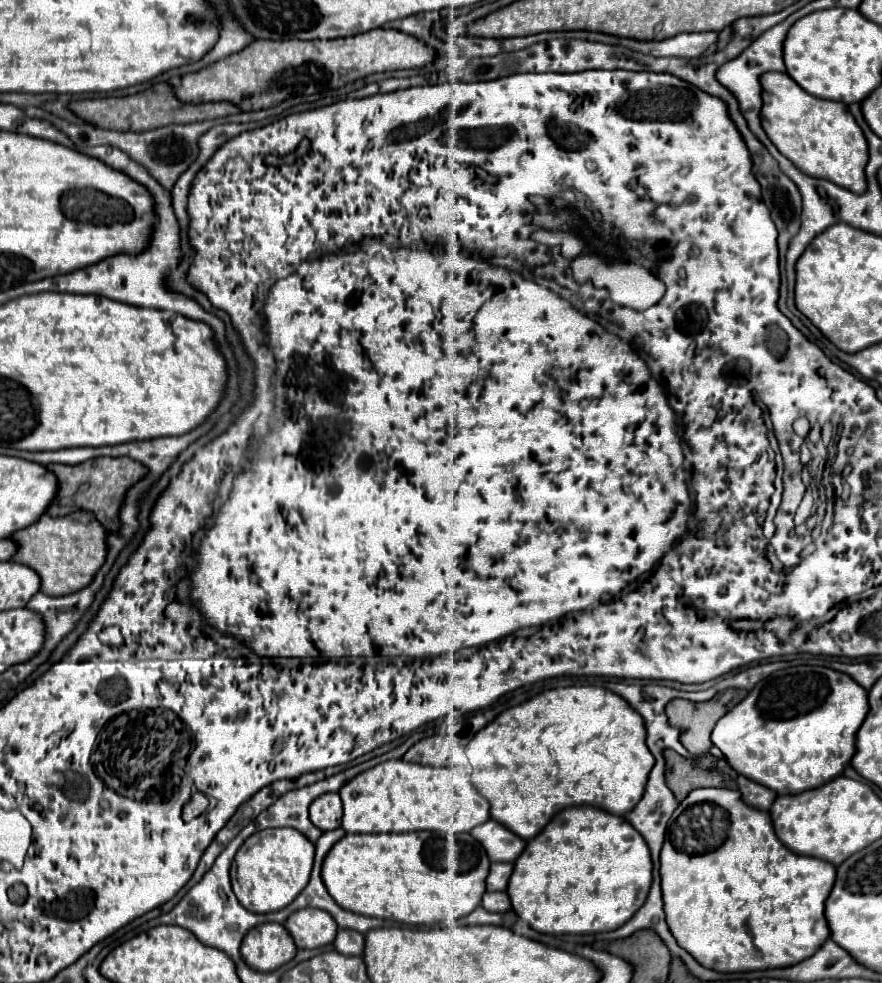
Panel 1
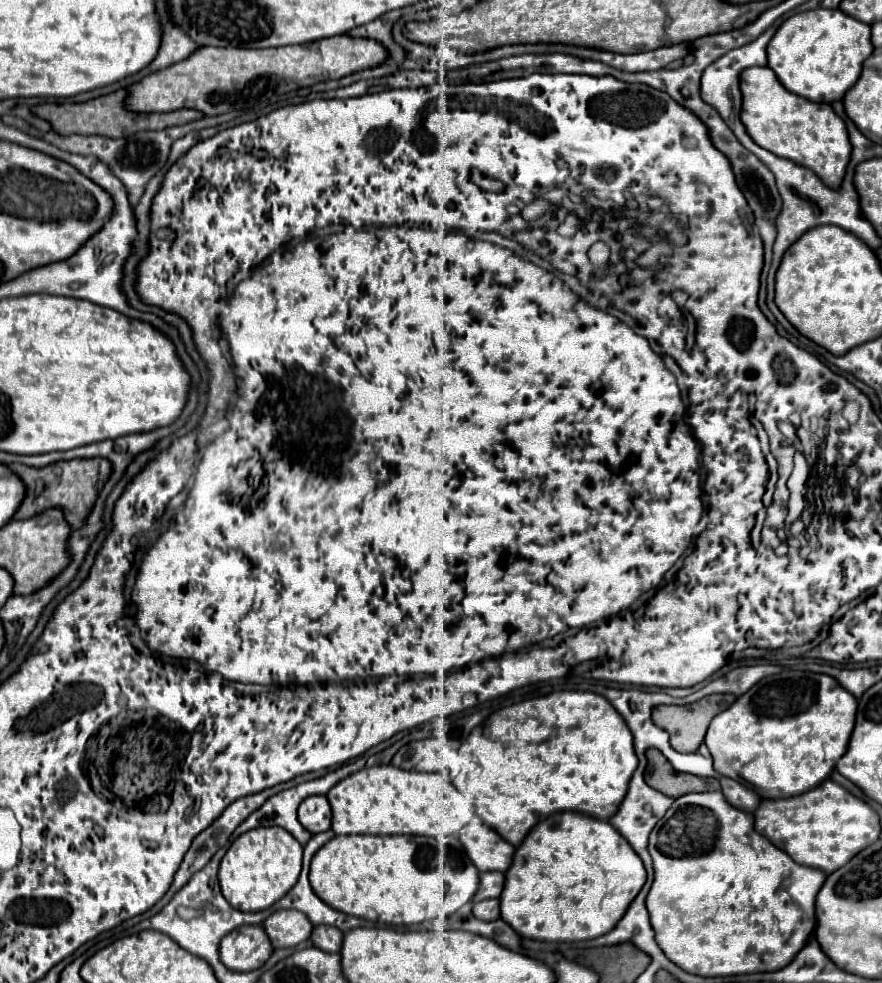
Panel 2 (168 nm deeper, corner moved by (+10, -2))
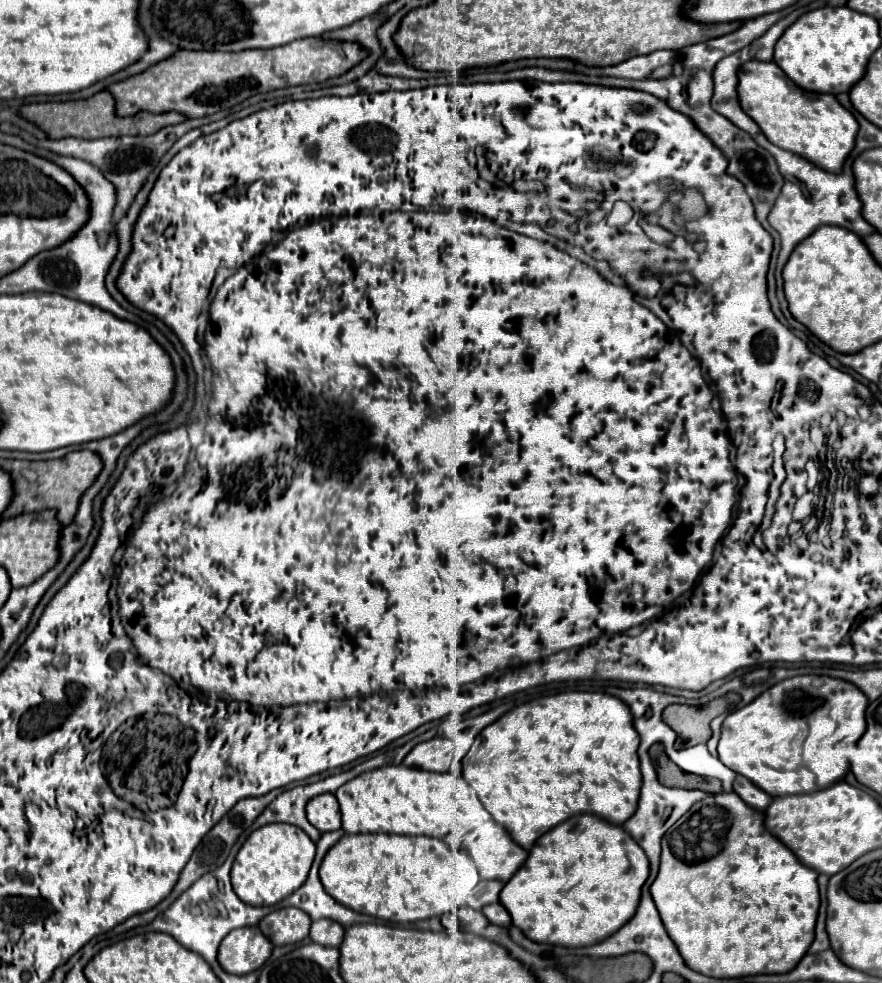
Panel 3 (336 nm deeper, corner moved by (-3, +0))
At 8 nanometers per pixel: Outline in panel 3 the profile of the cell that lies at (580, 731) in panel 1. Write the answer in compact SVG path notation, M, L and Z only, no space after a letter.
M562 692L562 694L554 694L554 696L542 696L536 700L530 700L510 712L506 712L502 718L498 718L494 724L486 726L478 738L474 740L472 748L468 750L468 754L462 760L462 776L464 780L468 780L468 784L476 790L480 802L484 804L484 808L492 814L492 818L504 826L508 830L508 834L512 836L512 840L516 840L516 844L520 844L524 850L530 850L532 844L548 830L552 830L556 824L568 820L574 814L596 814L608 822L614 824L624 824L636 810L638 806L638 798L640 798L640 786L642 786L642 774L640 774L640 760L638 760L638 746L640 746L640 736L638 732L632 728L632 714L630 708L608 694L602 692Z

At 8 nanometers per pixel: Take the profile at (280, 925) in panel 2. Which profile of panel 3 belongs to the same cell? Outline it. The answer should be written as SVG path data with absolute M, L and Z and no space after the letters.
M280 908L264 916L258 928L274 946L284 946L302 942L310 932L310 924L310 916L300 908Z

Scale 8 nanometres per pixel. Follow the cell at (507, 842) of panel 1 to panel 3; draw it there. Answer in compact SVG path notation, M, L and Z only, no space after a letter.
M486 822L464 838L464 848L474 860L482 880L508 882L524 864L528 852L520 848L504 828L496 822Z

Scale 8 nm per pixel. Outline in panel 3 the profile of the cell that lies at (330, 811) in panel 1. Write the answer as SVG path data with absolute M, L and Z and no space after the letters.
M334 794L314 796L306 804L306 818L320 832L338 830L340 828L340 808L338 808L338 800L334 798Z

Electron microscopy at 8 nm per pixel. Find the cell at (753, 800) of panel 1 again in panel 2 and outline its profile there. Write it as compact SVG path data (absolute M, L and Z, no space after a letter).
M721 776L719 778L721 782L721 790L727 798L727 802L731 802L731 806L739 808L739 810L747 810L747 812L755 812L761 798L747 786L743 786L741 782L733 780L733 778L727 778L727 776Z

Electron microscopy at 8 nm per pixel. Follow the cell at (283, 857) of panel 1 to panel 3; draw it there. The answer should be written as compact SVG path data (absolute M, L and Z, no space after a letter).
M266 824L254 830L242 844L232 864L232 886L236 896L250 906L274 906L296 892L312 866L316 846L304 830L292 824Z

